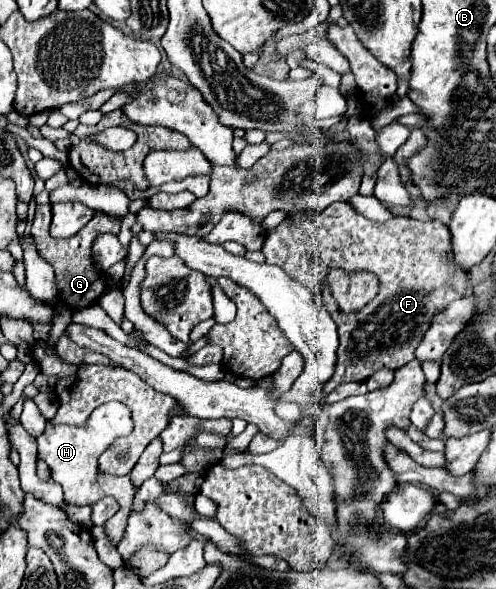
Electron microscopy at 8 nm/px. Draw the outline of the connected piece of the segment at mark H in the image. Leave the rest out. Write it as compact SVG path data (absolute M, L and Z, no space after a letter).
M107 402L93 410L87 424L51 426L51 422L47 422L47 430L39 436L39 458L45 460L45 464L49 466L51 478L63 486L65 502L75 504L75 506L91 506L103 496L117 498L120 509L110 518L110 521L105 523L107 540L111 546L117 546L125 536L129 506L133 502L137 486L131 482L129 476L99 476L97 458L115 438L127 436L131 430L133 430L133 420L131 420L129 408L119 402Z

